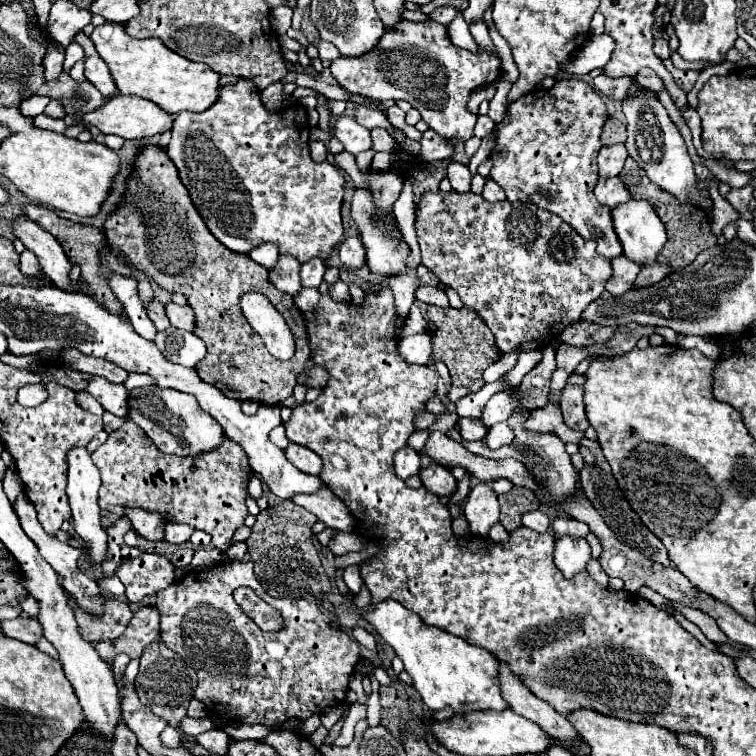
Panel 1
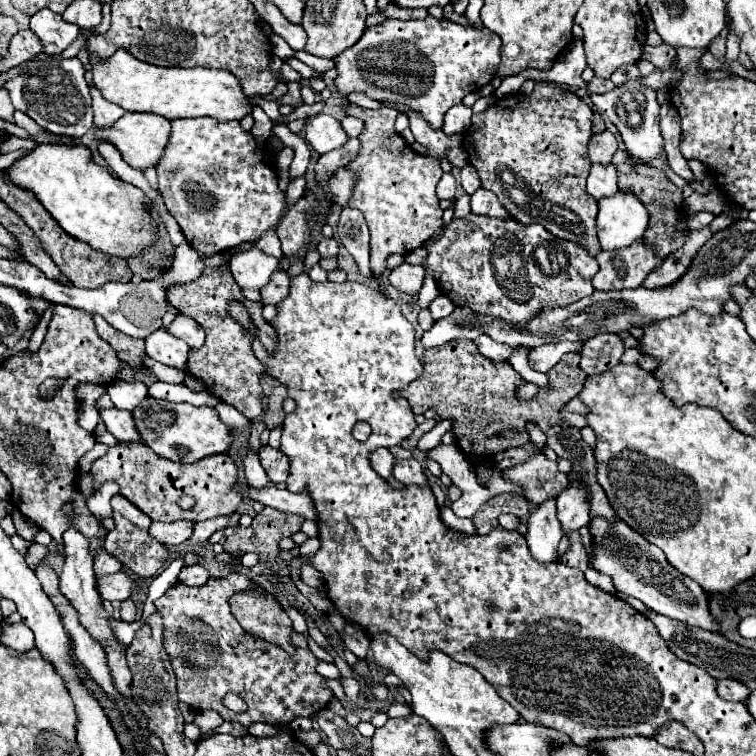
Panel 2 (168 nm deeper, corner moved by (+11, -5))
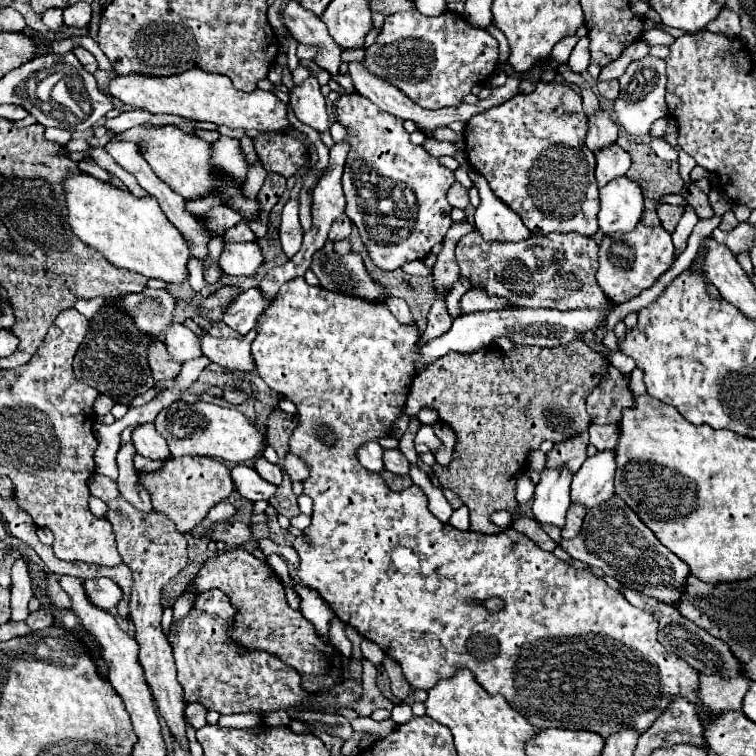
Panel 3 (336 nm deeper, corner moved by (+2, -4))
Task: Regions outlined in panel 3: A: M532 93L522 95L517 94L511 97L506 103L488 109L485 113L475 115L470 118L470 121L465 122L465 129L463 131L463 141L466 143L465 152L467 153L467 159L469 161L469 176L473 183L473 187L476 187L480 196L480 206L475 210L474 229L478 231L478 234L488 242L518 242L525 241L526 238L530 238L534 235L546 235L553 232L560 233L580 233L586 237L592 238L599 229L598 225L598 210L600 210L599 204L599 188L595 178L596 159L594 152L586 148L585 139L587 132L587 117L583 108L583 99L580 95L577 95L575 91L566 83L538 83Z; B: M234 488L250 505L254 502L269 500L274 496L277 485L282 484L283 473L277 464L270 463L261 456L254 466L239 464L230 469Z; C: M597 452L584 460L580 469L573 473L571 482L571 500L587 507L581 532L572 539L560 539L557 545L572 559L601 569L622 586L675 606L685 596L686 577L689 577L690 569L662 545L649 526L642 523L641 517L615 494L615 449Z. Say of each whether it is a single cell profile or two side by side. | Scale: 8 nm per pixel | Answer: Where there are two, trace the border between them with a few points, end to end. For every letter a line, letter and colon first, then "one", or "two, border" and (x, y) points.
A: two, border (470, 167), (485, 178), (487, 186), (533, 233)
B: two, border (253, 467), (259, 476), (276, 486)
C: two, border (615, 494), (601, 502), (587, 510)

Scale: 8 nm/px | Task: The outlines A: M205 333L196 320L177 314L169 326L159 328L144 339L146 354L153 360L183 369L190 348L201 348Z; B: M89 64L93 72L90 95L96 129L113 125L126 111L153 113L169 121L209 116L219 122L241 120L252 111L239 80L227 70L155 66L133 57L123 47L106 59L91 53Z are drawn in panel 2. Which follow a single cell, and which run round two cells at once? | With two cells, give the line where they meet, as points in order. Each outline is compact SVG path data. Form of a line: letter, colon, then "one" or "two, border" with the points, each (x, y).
A: two, border (167, 328), (169, 332), (183, 340), (190, 347)
B: two, border (93, 85), (108, 101), (116, 103), (125, 111)

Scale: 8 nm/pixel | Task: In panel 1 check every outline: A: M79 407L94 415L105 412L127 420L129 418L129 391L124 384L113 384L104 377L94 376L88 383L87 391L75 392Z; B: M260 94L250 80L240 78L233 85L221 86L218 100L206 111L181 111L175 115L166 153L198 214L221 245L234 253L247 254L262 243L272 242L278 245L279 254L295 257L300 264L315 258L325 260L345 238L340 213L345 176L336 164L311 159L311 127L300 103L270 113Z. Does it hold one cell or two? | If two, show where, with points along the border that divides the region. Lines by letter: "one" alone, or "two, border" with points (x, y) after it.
A: two, border (86, 391), (97, 401), (105, 411)
B: one

